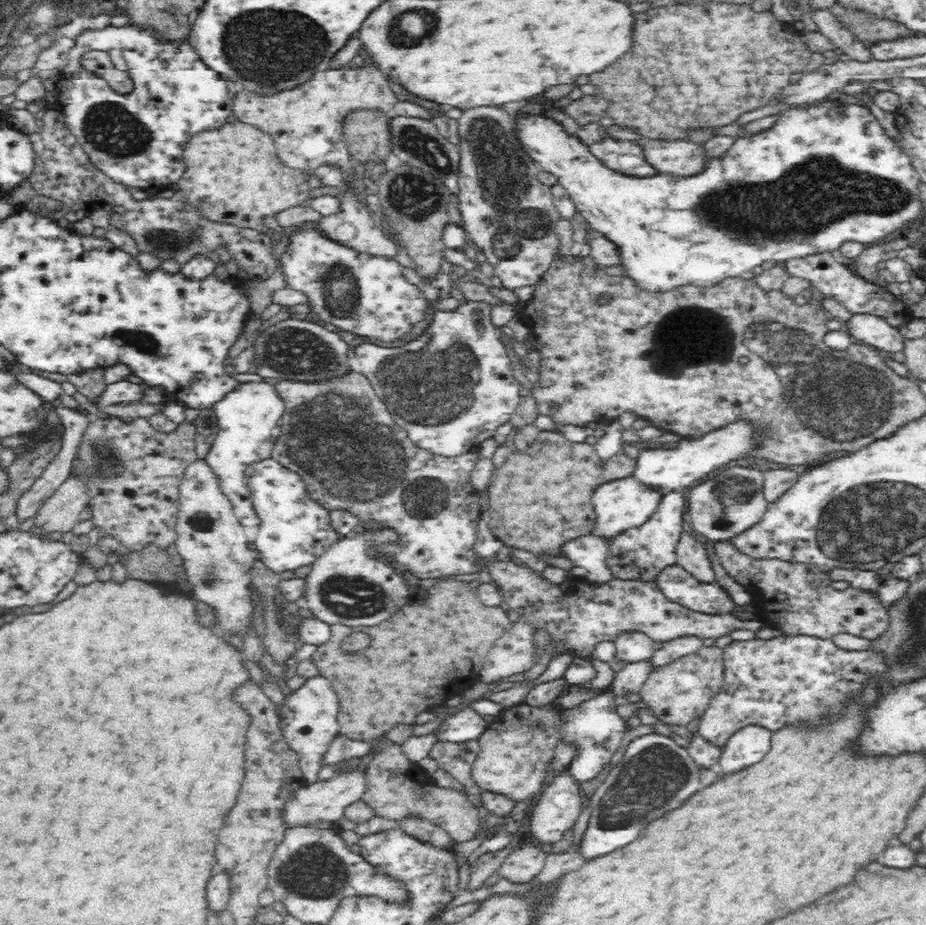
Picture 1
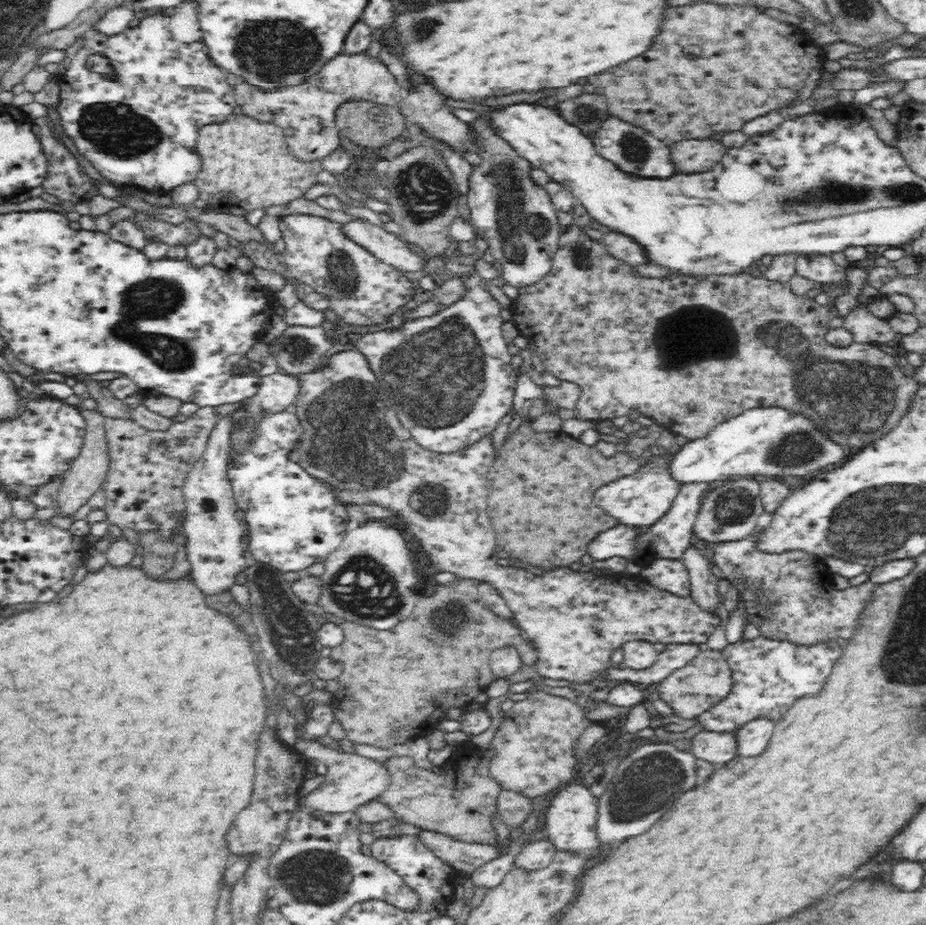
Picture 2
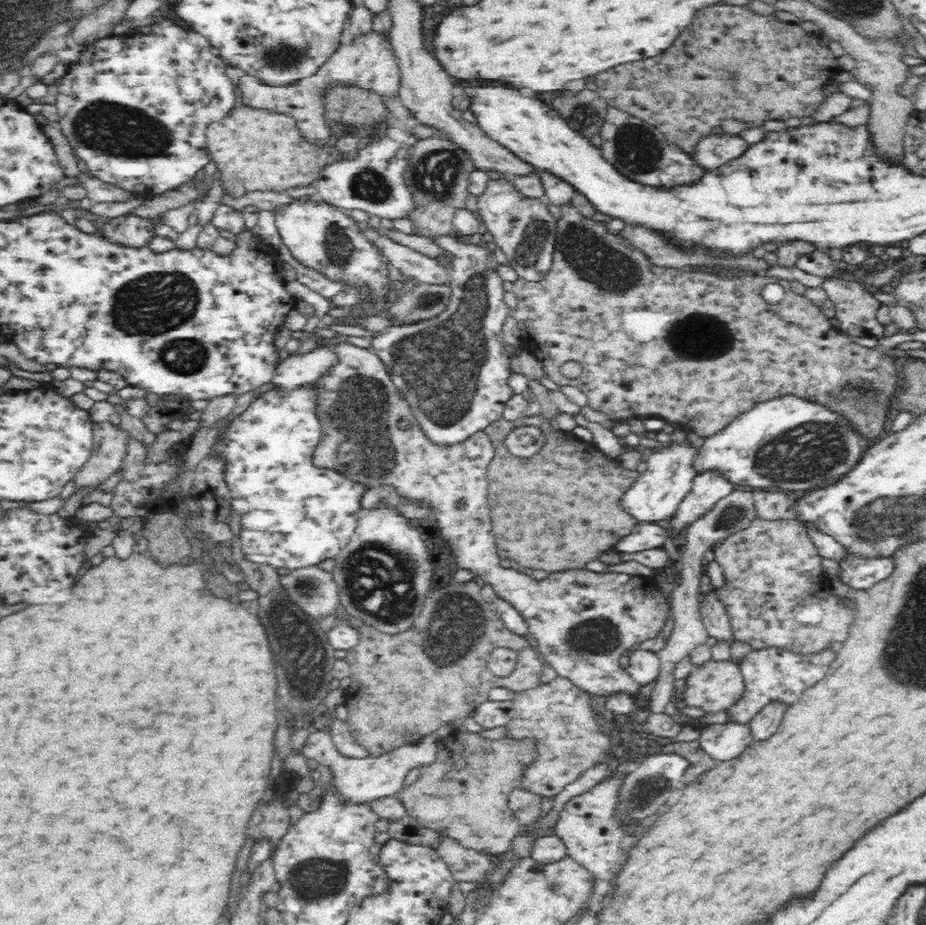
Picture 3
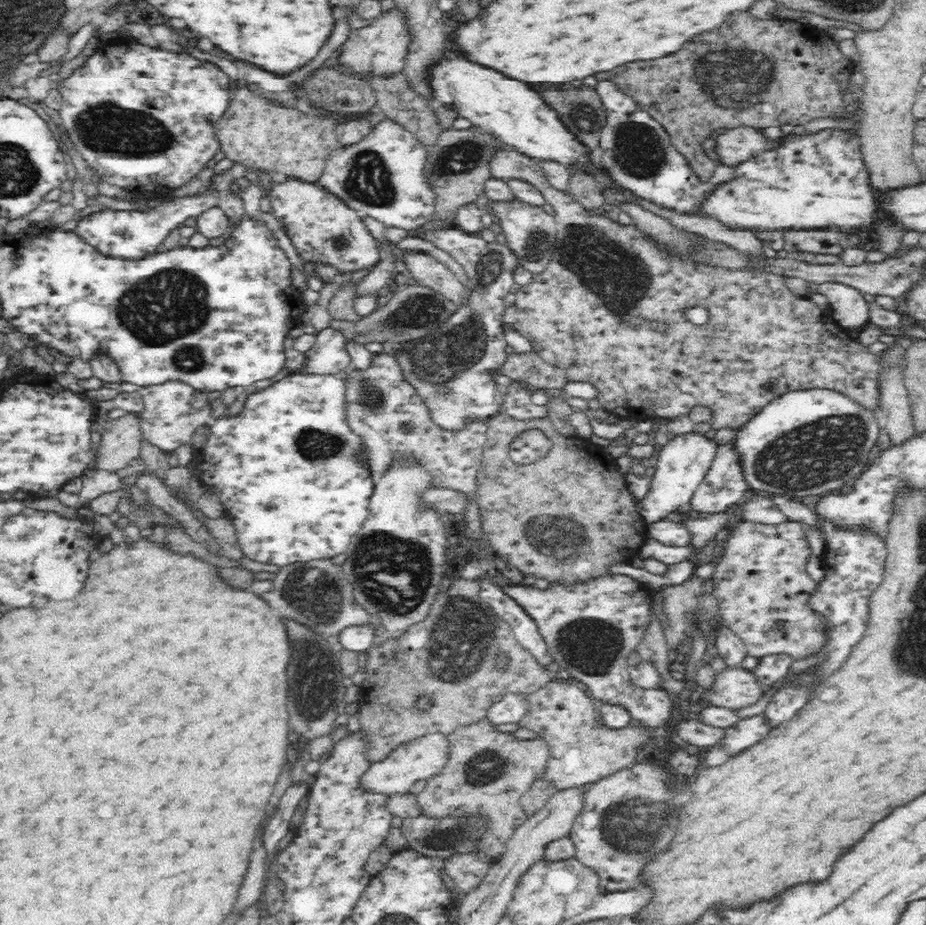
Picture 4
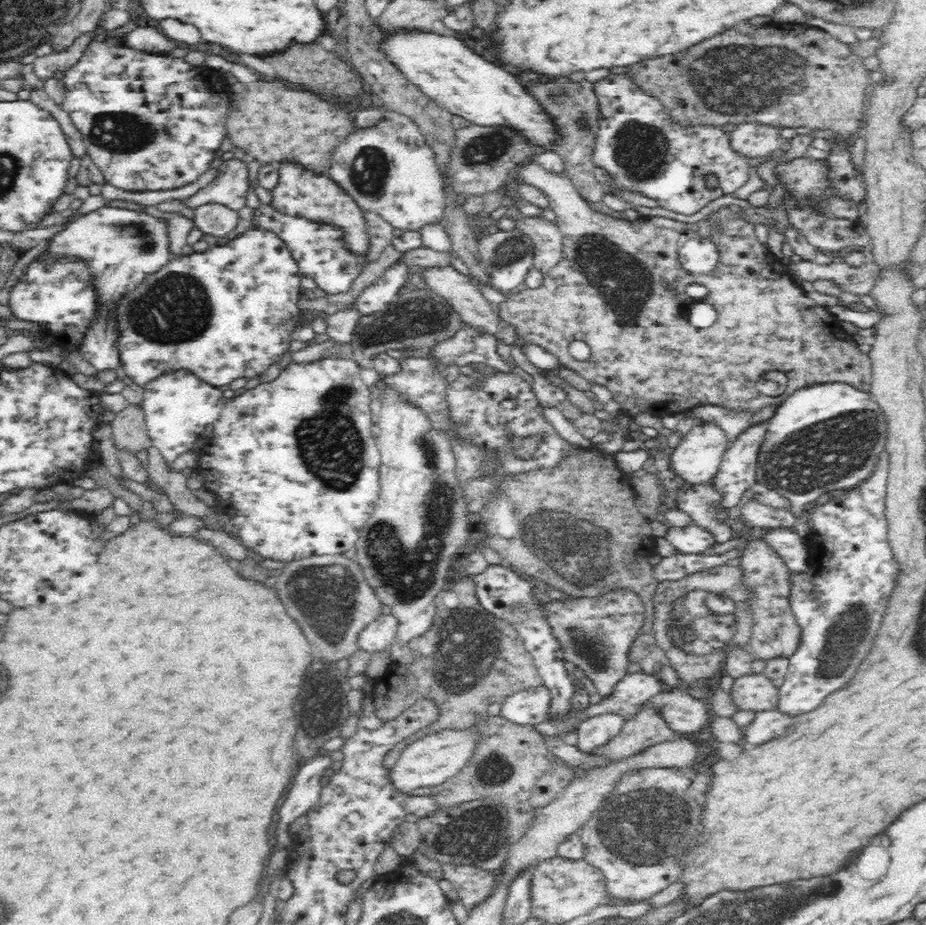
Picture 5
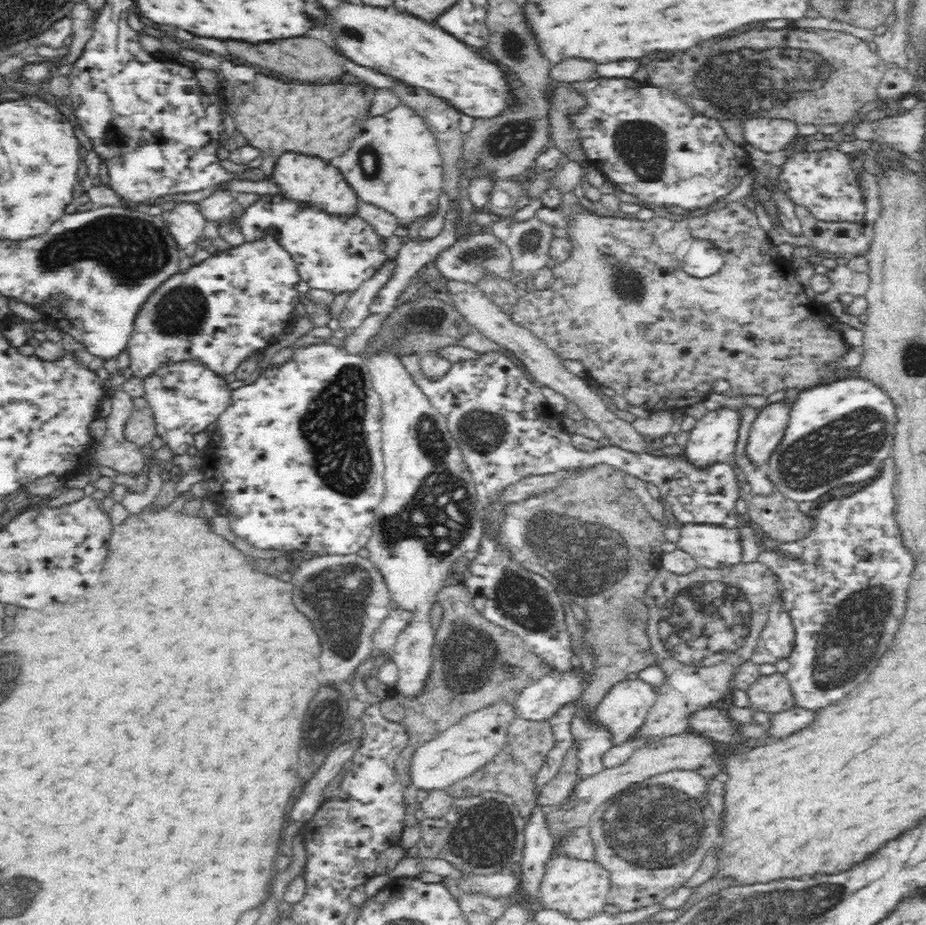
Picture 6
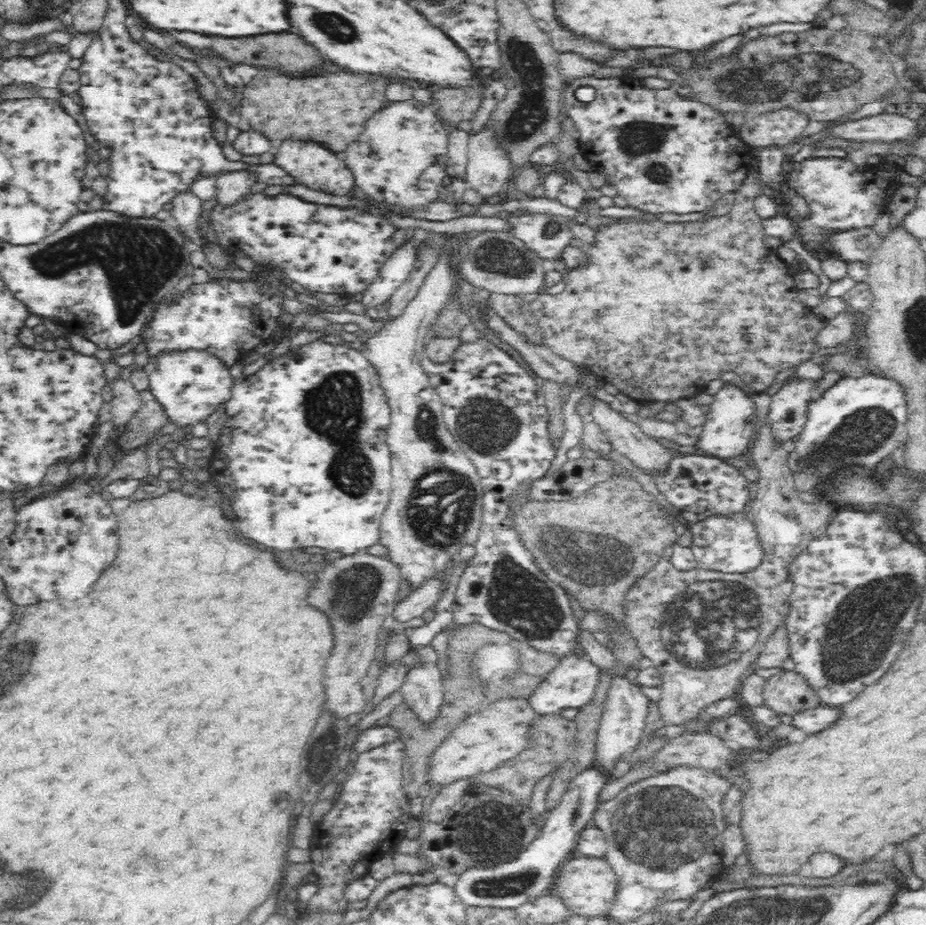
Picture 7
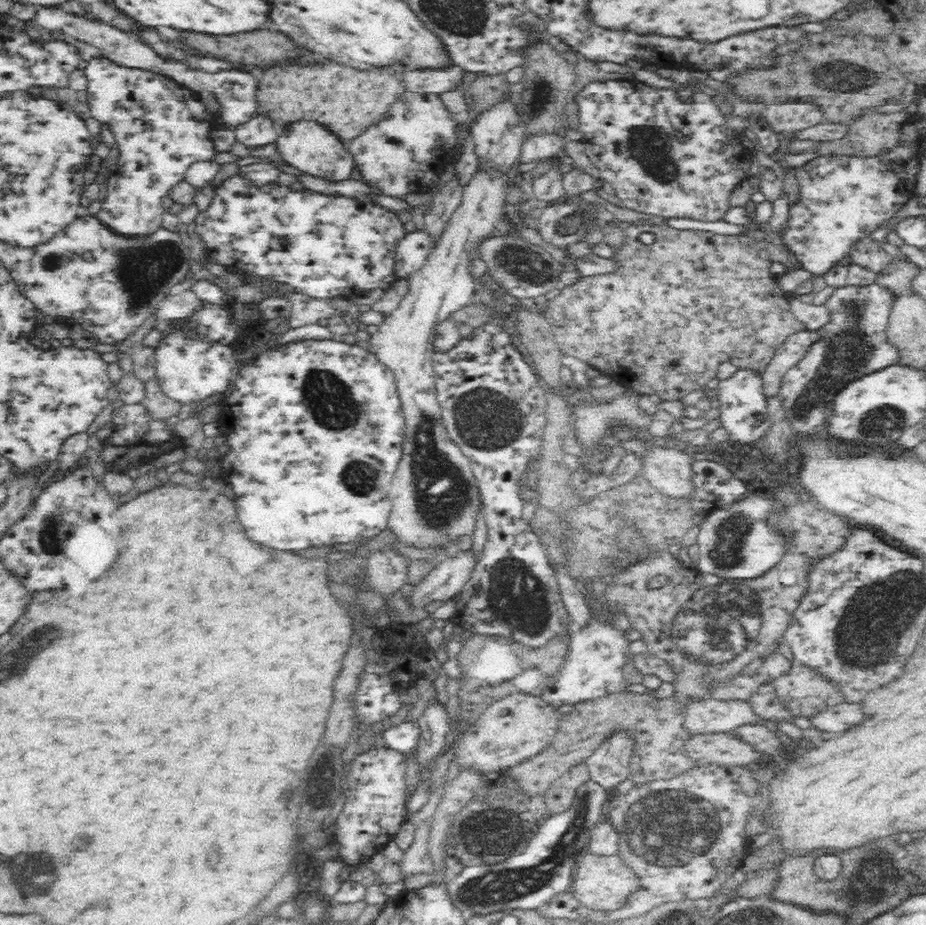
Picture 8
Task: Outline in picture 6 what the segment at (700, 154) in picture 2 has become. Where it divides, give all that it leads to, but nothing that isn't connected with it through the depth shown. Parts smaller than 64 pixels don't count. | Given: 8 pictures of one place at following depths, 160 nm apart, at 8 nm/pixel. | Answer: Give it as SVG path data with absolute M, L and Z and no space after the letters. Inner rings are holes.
M758 116L742 122L743 138L758 150L776 152L798 137L798 122L796 119Z

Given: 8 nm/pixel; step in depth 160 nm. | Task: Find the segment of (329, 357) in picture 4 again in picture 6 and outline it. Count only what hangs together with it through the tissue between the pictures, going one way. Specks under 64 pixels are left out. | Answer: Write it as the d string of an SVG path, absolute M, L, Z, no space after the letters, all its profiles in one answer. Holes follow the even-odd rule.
M387 260L385 264L380 267L372 278L365 280L359 287L351 293L348 298L348 304L339 316L340 327L346 331L347 334L353 333L364 318L370 312L370 306L374 302L374 298L380 294L380 290L388 284L390 276L394 276L397 263L395 260Z

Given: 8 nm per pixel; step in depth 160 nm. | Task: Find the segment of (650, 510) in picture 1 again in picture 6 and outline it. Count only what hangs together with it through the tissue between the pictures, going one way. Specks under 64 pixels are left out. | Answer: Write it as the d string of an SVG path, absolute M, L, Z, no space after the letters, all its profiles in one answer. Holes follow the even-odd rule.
M722 406L718 410L708 411L707 414L697 420L694 428L689 431L689 439L684 446L688 461L702 467L730 461L736 452L741 422L741 410L732 410L732 408Z

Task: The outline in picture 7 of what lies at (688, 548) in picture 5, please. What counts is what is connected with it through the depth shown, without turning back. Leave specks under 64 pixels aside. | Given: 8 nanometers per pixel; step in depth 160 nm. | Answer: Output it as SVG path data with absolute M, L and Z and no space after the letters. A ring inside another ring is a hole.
M746 510L732 514L708 515L708 518L690 524L689 529L692 535L690 548L696 557L697 566L704 570L746 574L760 566L766 556L755 522Z

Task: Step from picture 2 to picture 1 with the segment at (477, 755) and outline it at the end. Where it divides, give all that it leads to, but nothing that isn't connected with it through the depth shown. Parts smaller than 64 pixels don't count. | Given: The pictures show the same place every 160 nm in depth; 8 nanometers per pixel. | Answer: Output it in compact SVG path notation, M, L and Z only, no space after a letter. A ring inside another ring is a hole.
M392 741L385 743L380 749L368 762L368 790L365 791L362 802L372 805L377 816L397 821L421 818L443 828L456 842L476 840L480 830L483 830L484 819L480 818L480 810L468 801L465 791L434 784L418 762L408 758L402 747Z

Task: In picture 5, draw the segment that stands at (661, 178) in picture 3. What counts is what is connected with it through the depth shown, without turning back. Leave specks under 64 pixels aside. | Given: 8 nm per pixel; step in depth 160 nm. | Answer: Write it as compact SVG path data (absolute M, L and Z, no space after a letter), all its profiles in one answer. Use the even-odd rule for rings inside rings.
M612 74L600 82L593 82L593 91L597 96L600 122L592 152L592 166L604 168L618 187L654 199L666 210L689 216L721 196L732 196L748 181L748 157L732 146L731 138L719 126L674 122L672 114L664 112L660 98L646 94L625 74ZM710 176L716 178L716 188L708 188Z

